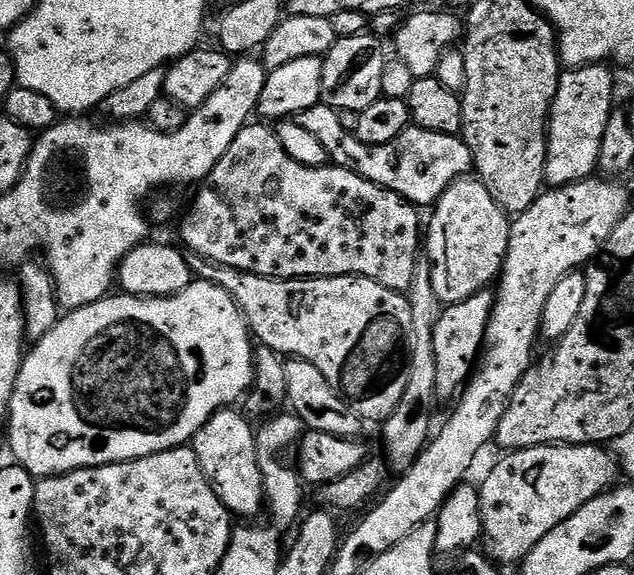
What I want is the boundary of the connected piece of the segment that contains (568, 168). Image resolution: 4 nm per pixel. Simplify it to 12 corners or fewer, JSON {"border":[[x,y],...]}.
{"border":[[610,66],[560,74],[545,183],[596,174],[616,106]]}

